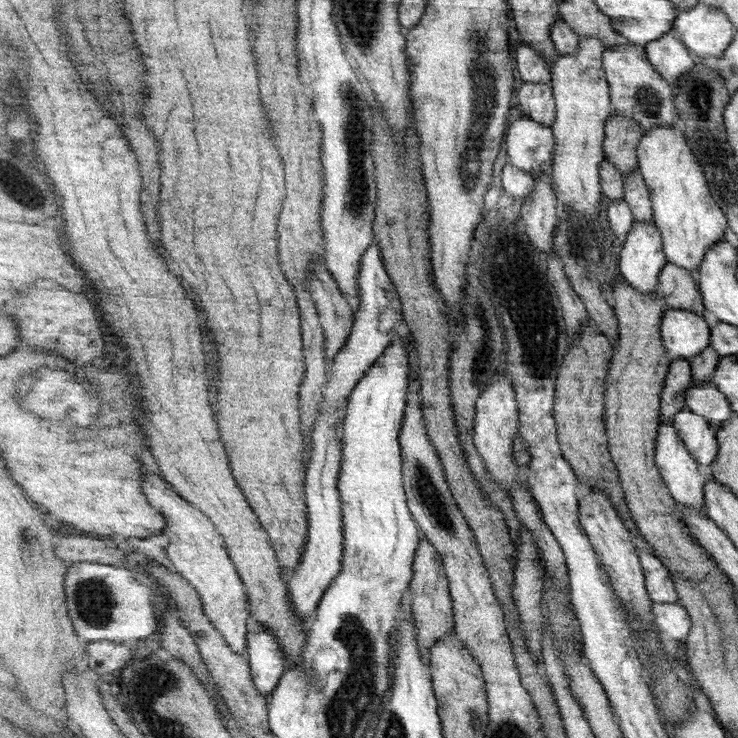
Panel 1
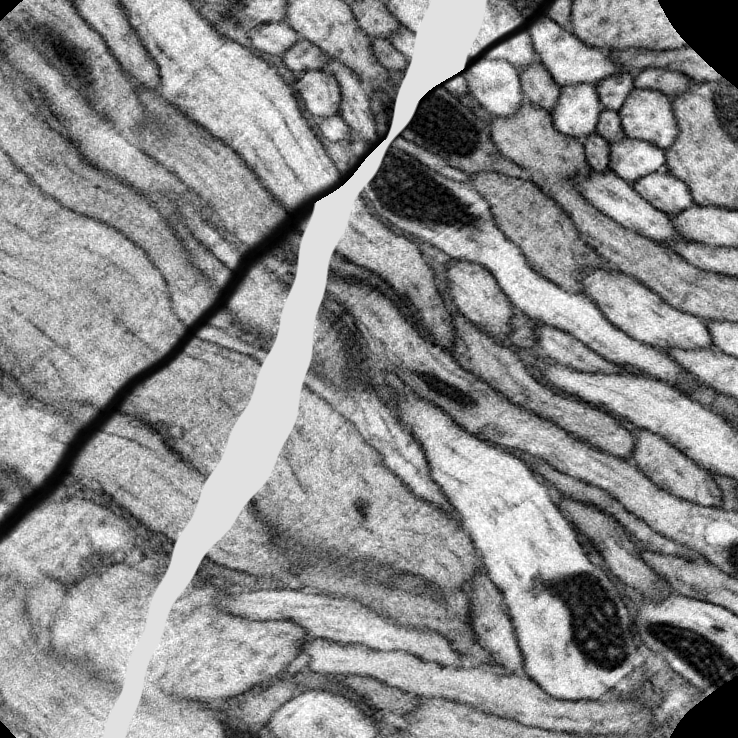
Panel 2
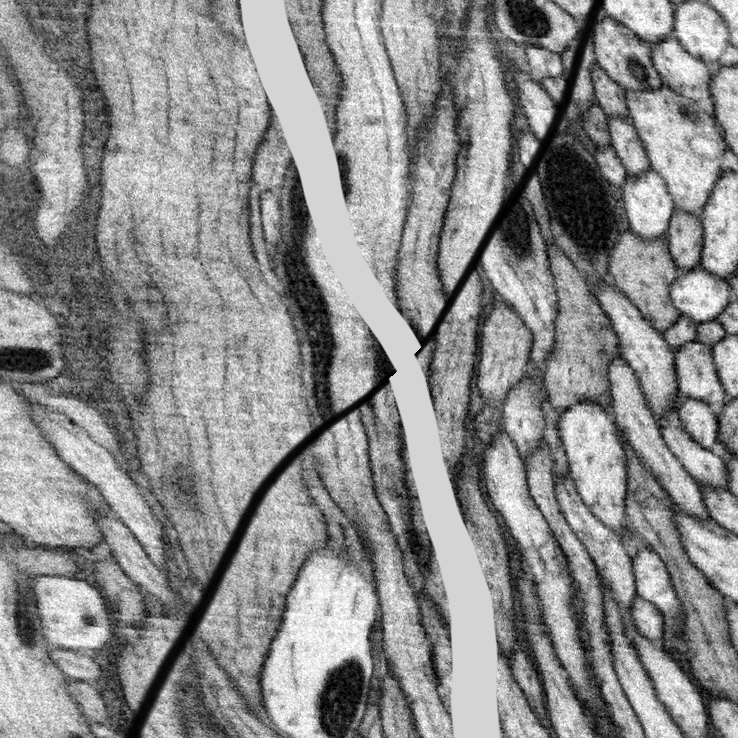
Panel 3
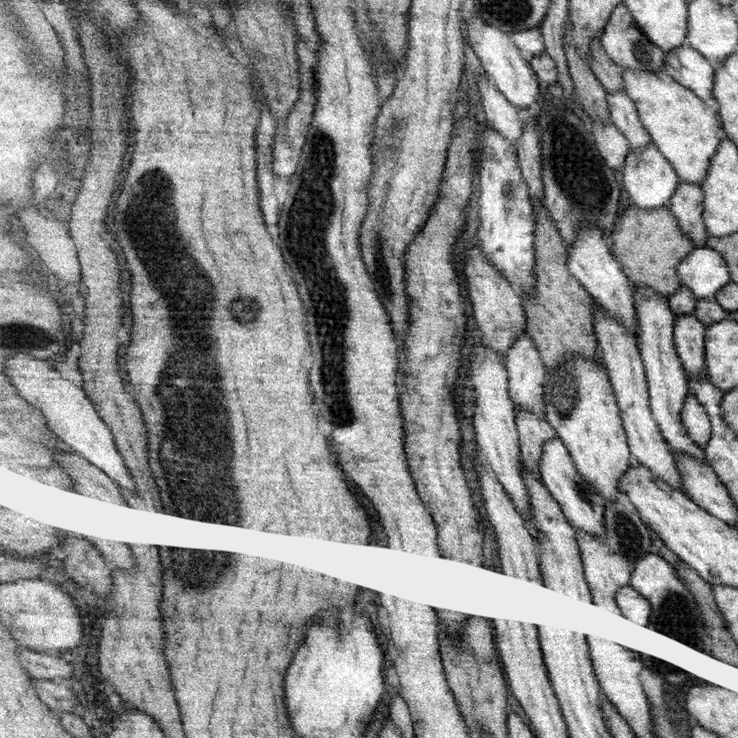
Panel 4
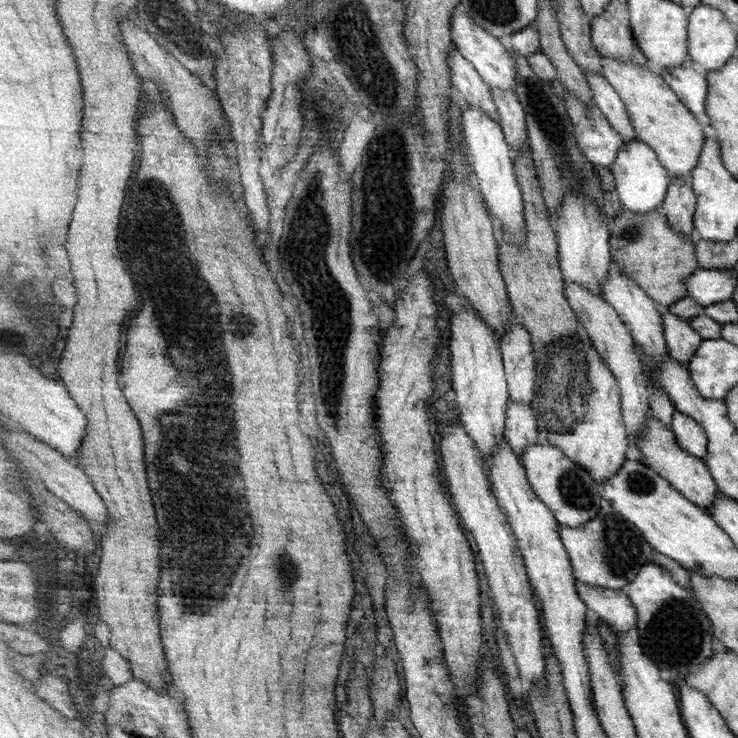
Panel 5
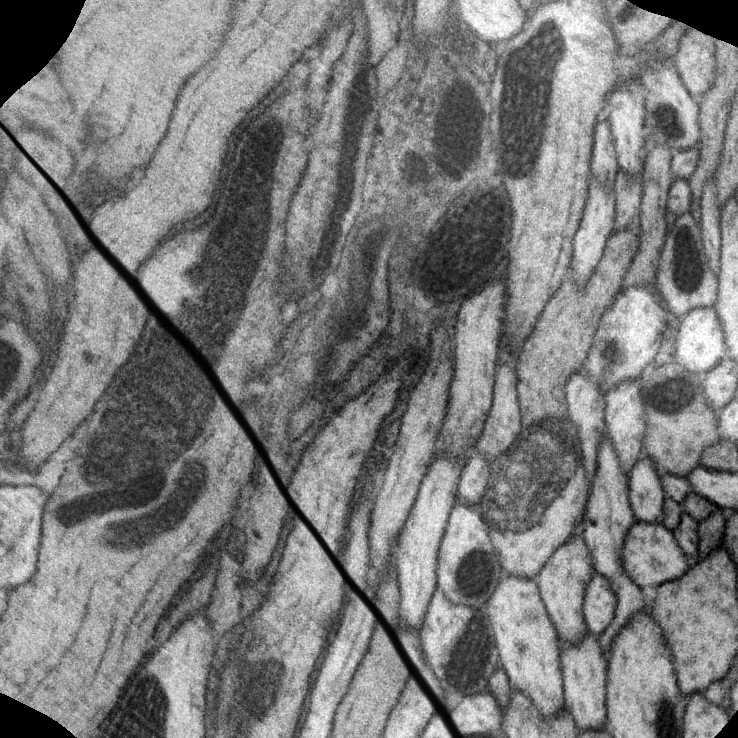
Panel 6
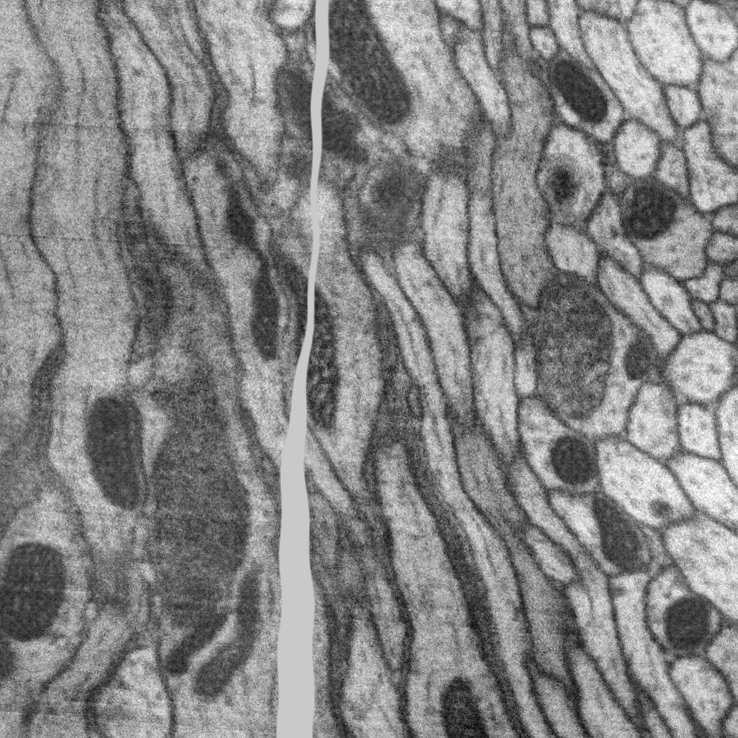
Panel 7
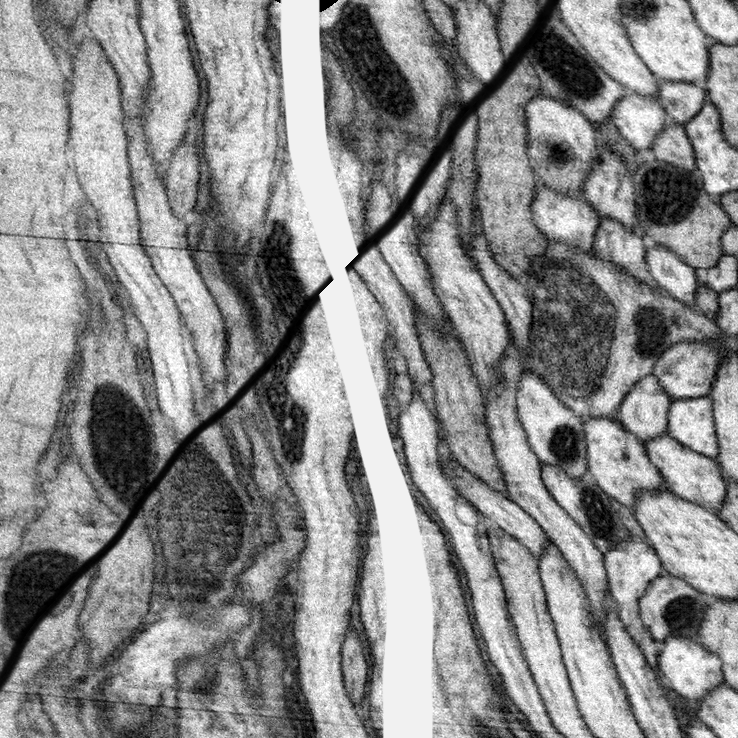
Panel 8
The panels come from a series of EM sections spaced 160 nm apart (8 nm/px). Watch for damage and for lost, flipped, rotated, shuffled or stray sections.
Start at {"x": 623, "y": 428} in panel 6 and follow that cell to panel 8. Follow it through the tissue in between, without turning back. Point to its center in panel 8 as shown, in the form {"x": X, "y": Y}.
{"x": 611, "y": 189}

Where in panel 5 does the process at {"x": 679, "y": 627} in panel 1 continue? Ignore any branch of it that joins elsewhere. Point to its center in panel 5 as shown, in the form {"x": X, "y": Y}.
{"x": 615, "y": 606}

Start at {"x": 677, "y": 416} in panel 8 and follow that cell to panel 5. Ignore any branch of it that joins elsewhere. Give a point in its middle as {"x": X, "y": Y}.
{"x": 693, "y": 438}

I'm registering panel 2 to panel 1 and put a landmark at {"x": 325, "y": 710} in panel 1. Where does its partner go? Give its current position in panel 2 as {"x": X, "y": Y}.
{"x": 579, "y": 653}

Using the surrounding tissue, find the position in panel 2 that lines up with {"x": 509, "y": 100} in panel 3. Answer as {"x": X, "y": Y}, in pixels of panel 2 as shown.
{"x": 270, "y": 95}

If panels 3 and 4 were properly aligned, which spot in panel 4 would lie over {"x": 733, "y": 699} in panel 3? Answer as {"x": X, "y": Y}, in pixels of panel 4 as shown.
{"x": 729, "y": 711}

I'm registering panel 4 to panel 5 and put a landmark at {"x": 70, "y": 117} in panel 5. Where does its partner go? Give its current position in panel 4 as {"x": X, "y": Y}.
{"x": 72, "y": 109}

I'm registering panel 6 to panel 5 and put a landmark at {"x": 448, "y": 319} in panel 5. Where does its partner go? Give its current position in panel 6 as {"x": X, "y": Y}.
{"x": 456, "y": 375}

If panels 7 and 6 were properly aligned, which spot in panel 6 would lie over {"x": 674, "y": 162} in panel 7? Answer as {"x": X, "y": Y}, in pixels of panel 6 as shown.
{"x": 730, "y": 359}

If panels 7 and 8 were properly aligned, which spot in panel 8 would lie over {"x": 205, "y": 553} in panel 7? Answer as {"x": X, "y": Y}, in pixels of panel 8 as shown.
{"x": 201, "y": 548}

